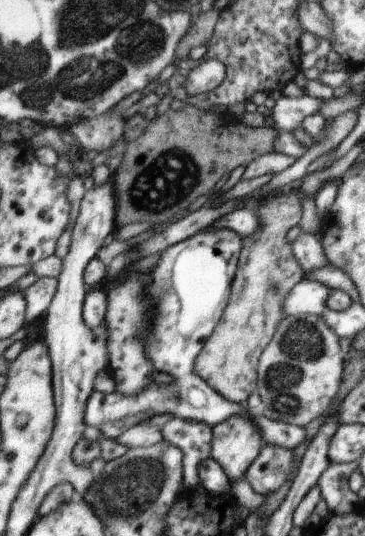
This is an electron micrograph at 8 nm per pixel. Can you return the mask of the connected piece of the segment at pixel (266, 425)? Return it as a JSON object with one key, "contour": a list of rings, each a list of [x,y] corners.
{"contour":[[[212,224],[203,227],[194,236],[164,249],[154,268],[144,278],[150,284],[144,286],[144,300],[152,304],[148,310],[148,328],[144,330],[144,346],[148,346],[148,358],[156,372],[174,376],[170,384],[152,382],[144,392],[136,396],[122,396],[93,390],[84,406],[84,424],[102,426],[106,422],[118,422],[136,414],[172,414],[176,418],[204,422],[216,426],[232,416],[248,416],[256,422],[262,432],[263,444],[295,449],[308,438],[305,426],[276,422],[266,418],[259,410],[250,409],[246,403],[239,404],[224,398],[215,388],[194,372],[200,350],[214,332],[228,306],[232,280],[235,280],[236,266],[243,250],[242,238],[231,230],[216,230]]]}

